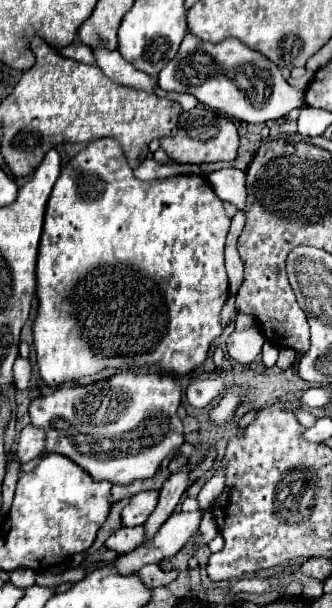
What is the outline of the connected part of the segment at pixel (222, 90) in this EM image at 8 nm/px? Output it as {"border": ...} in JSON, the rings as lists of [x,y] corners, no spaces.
{"border":[[[191,33],[185,35],[179,53],[161,69],[159,87],[165,91],[191,93],[201,103],[245,123],[267,123],[281,119],[289,111],[305,105],[303,93],[291,87],[281,77],[279,67],[259,51],[249,49],[239,39],[207,43]]]}

